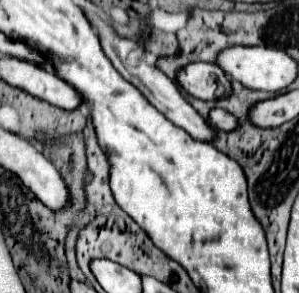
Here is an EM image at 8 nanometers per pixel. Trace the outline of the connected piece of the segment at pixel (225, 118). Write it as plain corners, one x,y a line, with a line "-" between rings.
211,108
211,112
209,112
209,124
215,126
215,128
219,128
219,130
233,130
237,126
237,120
229,112
225,112
221,108

